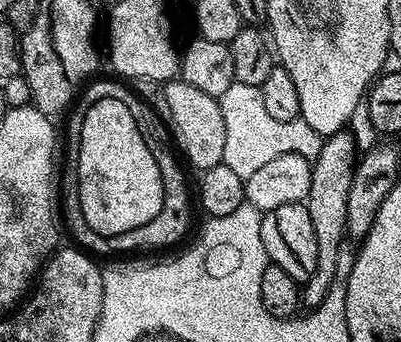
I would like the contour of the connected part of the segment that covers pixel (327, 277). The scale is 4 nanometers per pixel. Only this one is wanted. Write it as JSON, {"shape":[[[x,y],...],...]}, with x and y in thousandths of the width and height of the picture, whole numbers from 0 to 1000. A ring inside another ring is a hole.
{"shape":[[[858,377],[805,409],[800,442],[776,480],[776,550],[761,585],[771,635],[781,646],[781,681],[791,693],[791,775],[781,810],[751,839],[751,886],[758,901],[783,904],[810,880],[810,857],[830,848],[840,751],[865,684],[865,614],[870,611],[870,541],[880,541],[880,506],[890,474],[890,433],[873,380]]]}

